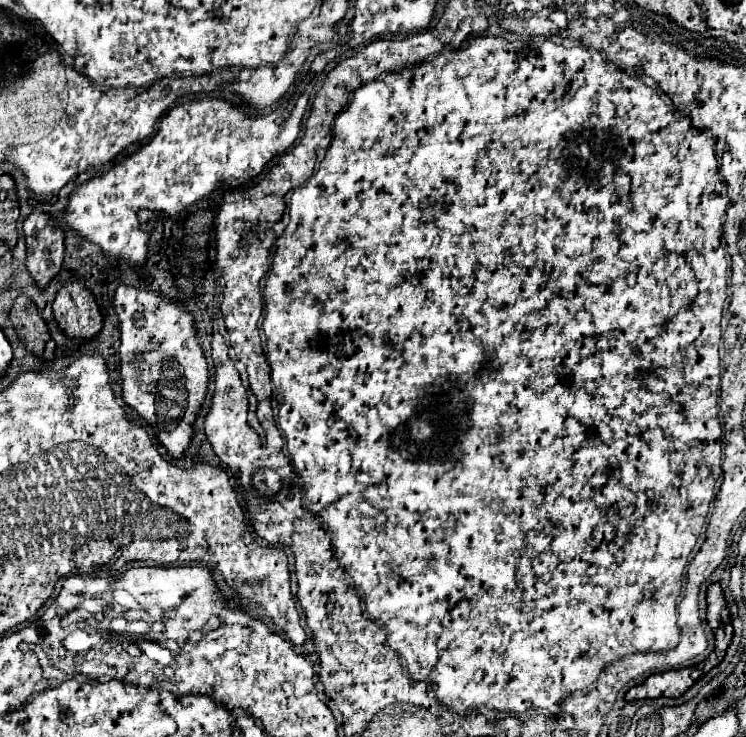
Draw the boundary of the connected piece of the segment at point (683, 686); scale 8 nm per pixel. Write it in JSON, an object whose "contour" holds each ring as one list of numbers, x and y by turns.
{"contour":[[692,668,668,670,668,672,652,674,642,684,630,688,626,692,626,700,632,702,632,700,642,700,642,698,658,698,658,696,678,698,694,684,690,672,692,672]]}

